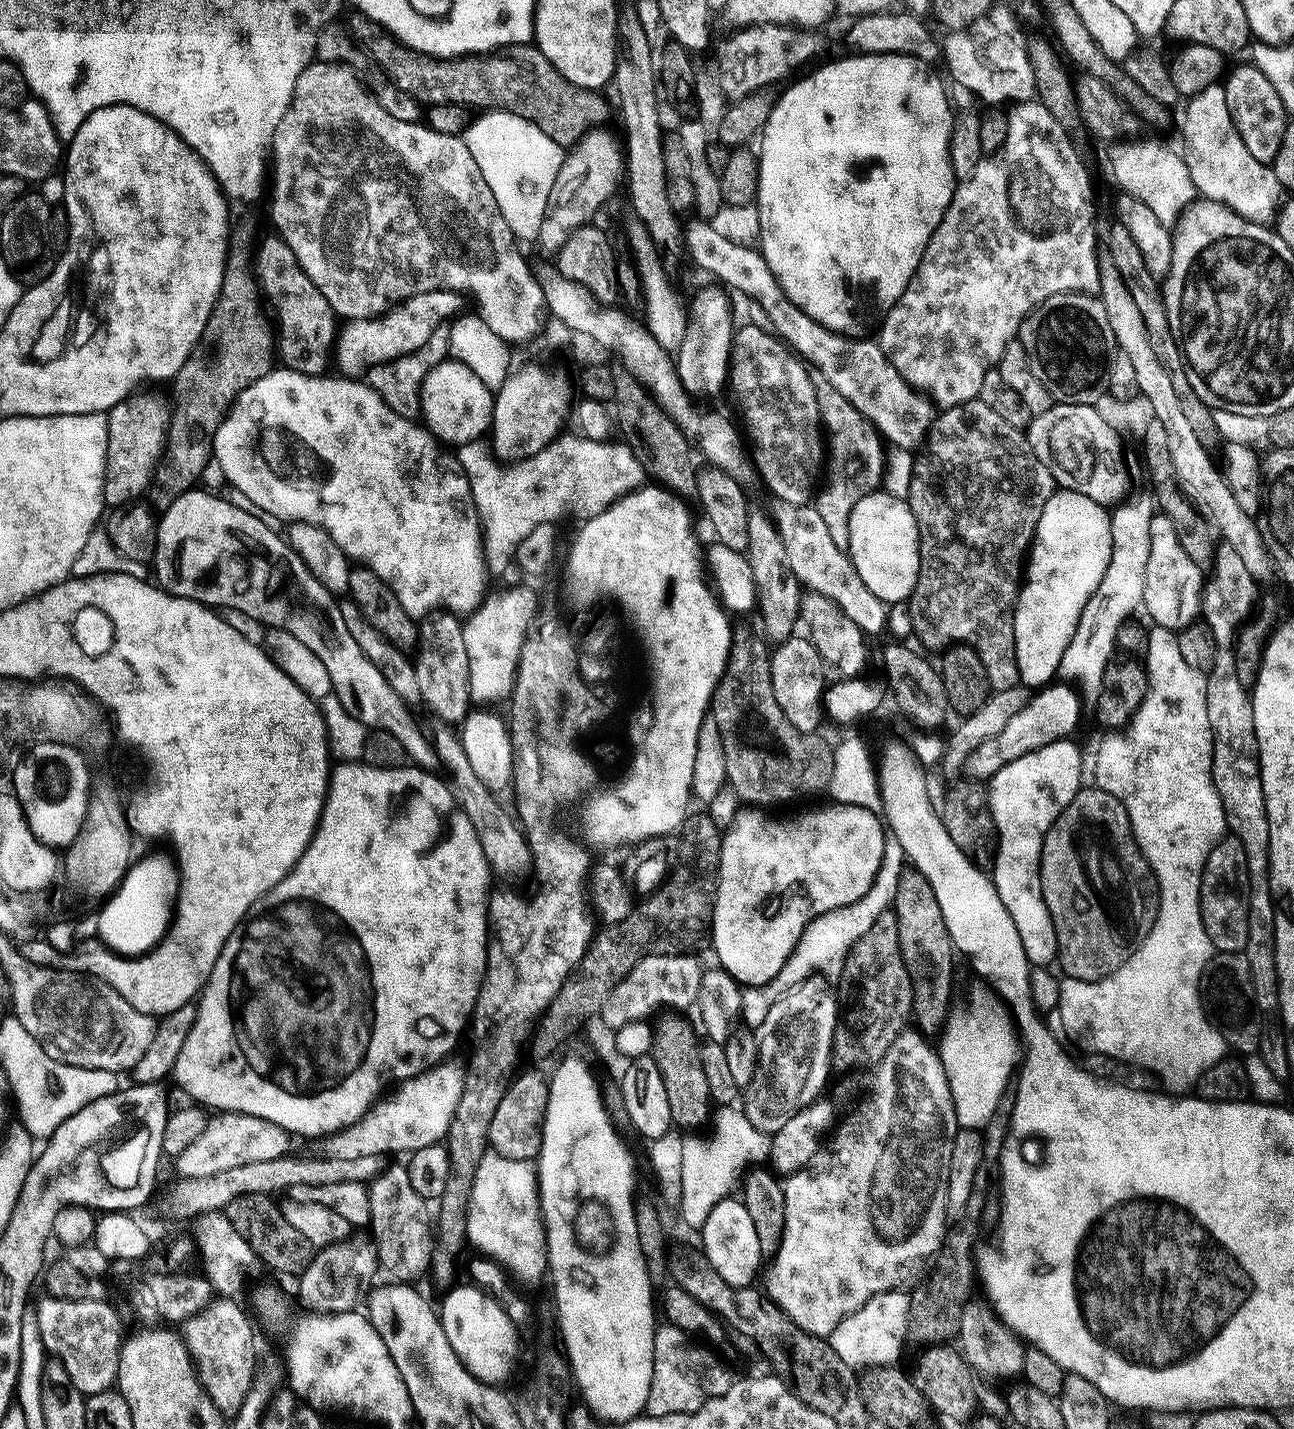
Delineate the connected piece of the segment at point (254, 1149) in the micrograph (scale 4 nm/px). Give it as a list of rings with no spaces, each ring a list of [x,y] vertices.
[[[220,1112],[205,1123],[204,1129],[182,1154],[175,1157],[174,1164],[181,1177],[206,1178],[207,1175],[218,1174],[219,1171],[229,1170],[231,1167],[243,1166],[250,1162],[267,1162],[271,1159],[287,1157],[289,1133],[253,1116],[246,1116],[241,1112]]]

